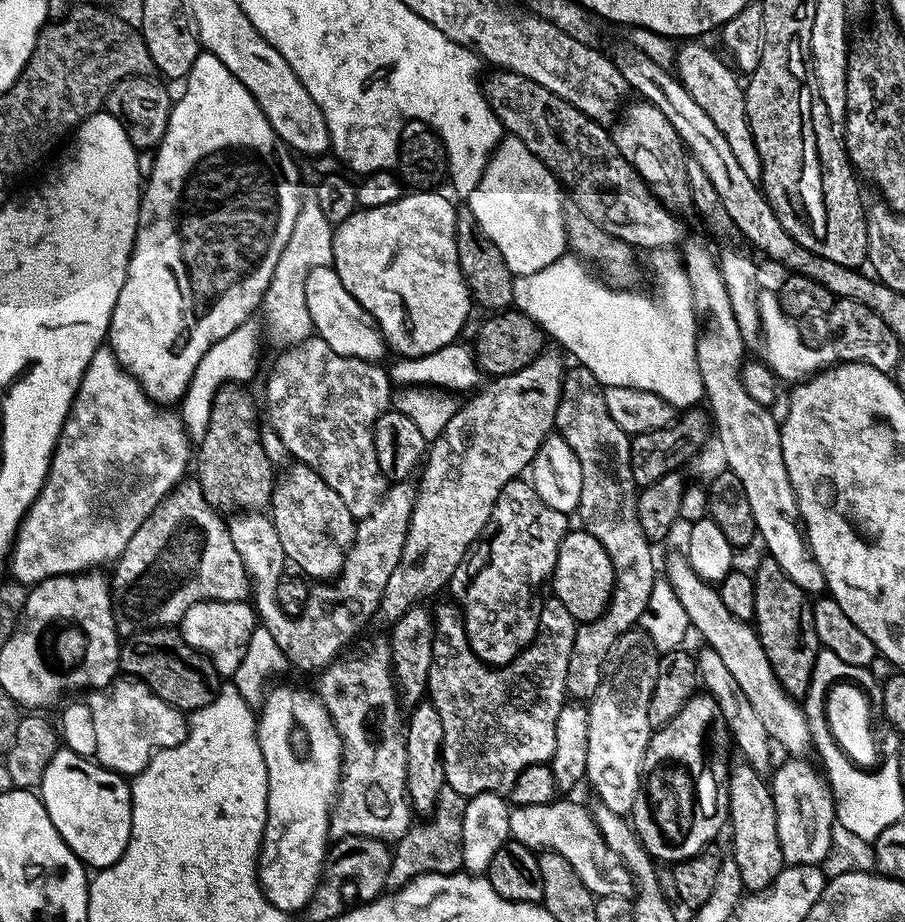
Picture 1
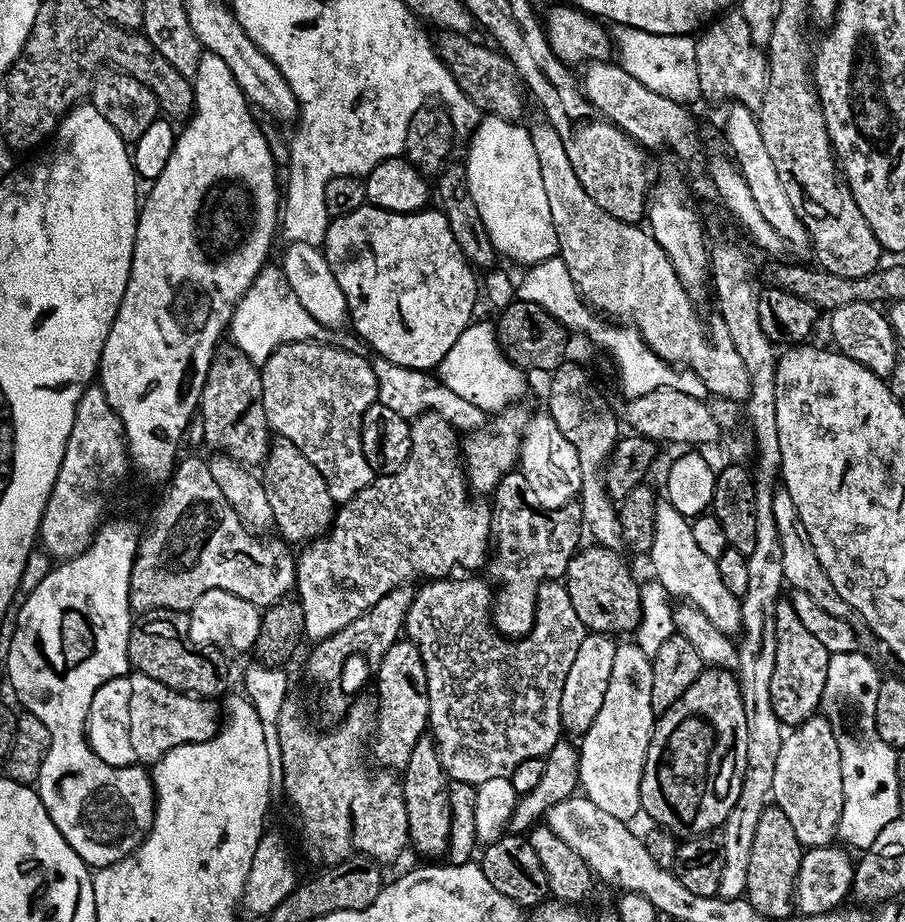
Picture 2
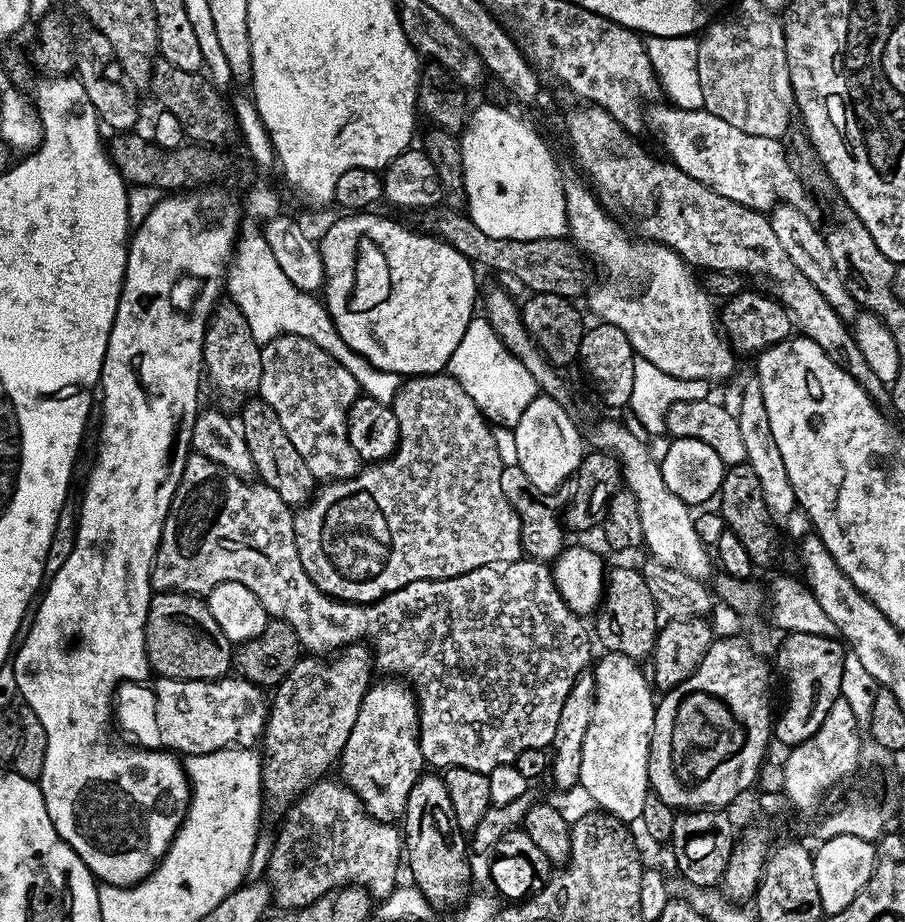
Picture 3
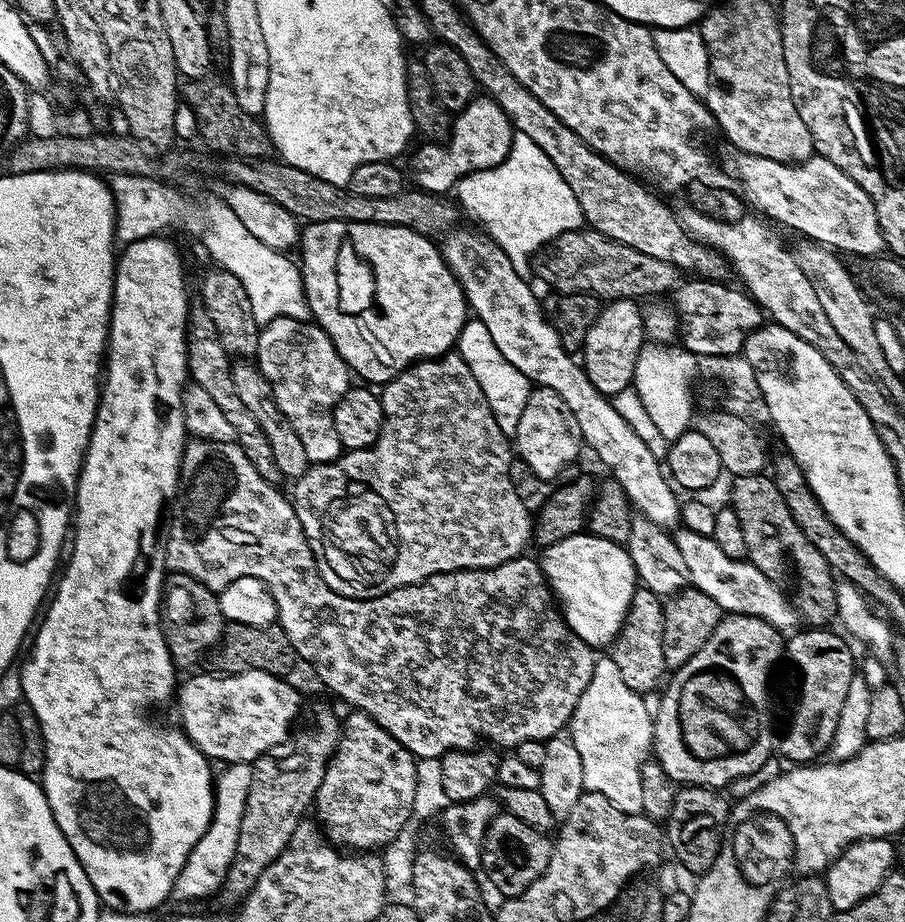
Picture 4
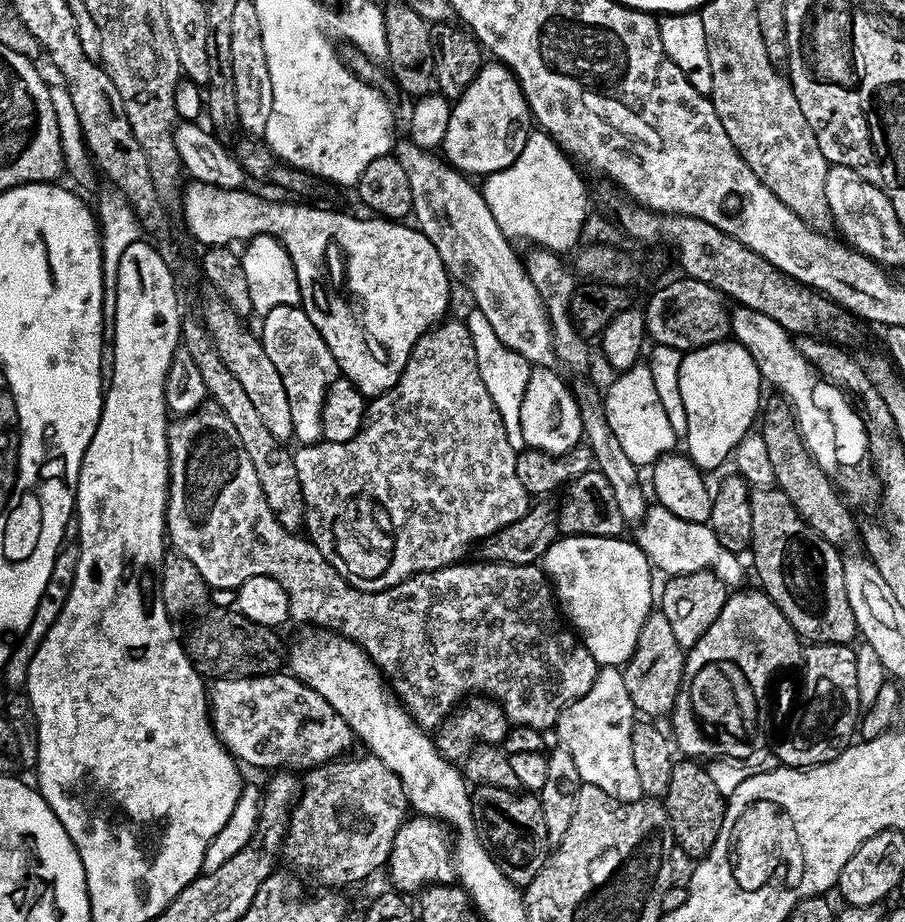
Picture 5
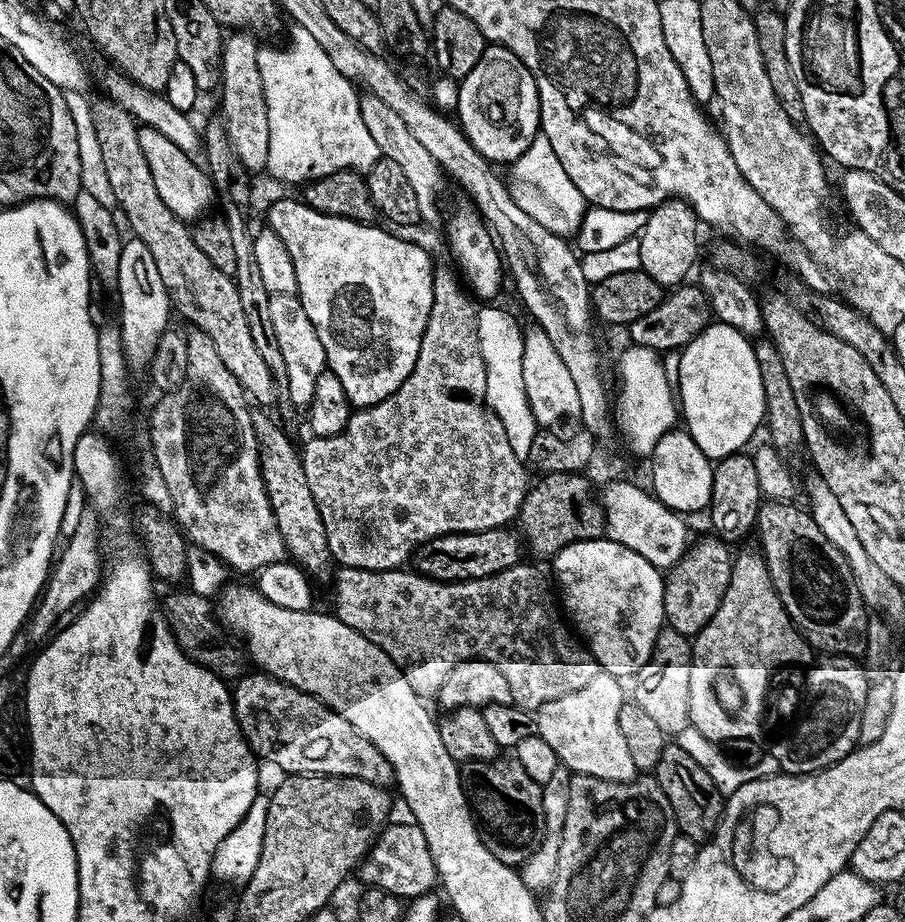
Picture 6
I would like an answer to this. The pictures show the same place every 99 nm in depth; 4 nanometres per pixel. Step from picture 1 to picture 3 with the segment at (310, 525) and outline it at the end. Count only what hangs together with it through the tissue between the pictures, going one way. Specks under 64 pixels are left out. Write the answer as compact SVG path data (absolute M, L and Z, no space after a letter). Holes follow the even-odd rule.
M250 398L244 403L244 407L239 409L238 416L246 446L253 459L255 475L263 484L274 489L278 498L282 498L282 502L290 506L307 505L317 491L318 481L314 474L310 474L310 466L302 462L302 454L294 450L294 442L290 442L286 430L282 430L278 414L274 414L274 410L265 400Z

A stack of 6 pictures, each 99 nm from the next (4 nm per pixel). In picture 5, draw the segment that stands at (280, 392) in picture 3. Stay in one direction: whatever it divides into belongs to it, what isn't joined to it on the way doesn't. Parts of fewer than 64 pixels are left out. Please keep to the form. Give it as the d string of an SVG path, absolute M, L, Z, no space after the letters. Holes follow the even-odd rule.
M296 304L274 306L274 310L263 313L264 325L258 328L260 343L274 362L274 370L282 374L282 386L286 386L286 402L290 402L292 434L301 445L319 444L322 440L322 402L326 390L335 382L338 369L330 346L322 334L310 322L303 308Z

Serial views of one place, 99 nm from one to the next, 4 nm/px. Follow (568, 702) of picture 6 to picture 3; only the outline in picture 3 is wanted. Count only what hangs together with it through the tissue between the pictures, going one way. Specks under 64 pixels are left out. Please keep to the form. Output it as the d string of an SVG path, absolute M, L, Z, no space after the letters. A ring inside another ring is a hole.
M605 651L600 661L594 664L596 678L596 697L594 698L594 718L590 718L590 727L586 730L586 742L582 742L582 770L579 787L588 791L588 796L617 822L624 820L640 820L642 808L650 789L648 786L648 759L650 758L650 742L657 701L652 700L653 685L639 663L626 654Z

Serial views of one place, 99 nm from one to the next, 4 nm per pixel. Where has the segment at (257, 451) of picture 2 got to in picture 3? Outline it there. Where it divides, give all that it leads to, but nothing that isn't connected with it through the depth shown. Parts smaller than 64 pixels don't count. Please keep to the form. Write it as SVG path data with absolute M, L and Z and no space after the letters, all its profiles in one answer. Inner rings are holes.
M224 298L212 310L208 328L204 331L204 367L203 371L212 379L216 392L220 395L219 407L224 410L239 410L244 403L255 397L262 382L261 344L250 334L250 326L242 310L238 310L231 298Z

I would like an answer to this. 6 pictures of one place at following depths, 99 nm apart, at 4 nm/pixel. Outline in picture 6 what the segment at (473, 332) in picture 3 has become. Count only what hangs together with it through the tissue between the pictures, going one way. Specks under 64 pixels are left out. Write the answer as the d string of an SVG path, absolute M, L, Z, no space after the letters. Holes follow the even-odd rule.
M484 306L476 313L478 318L478 342L482 346L482 358L486 366L486 398L488 406L498 414L502 426L506 426L506 438L514 446L514 454L527 458L530 442L534 442L538 425L530 410L530 402L522 384L522 350L524 332L504 308Z

